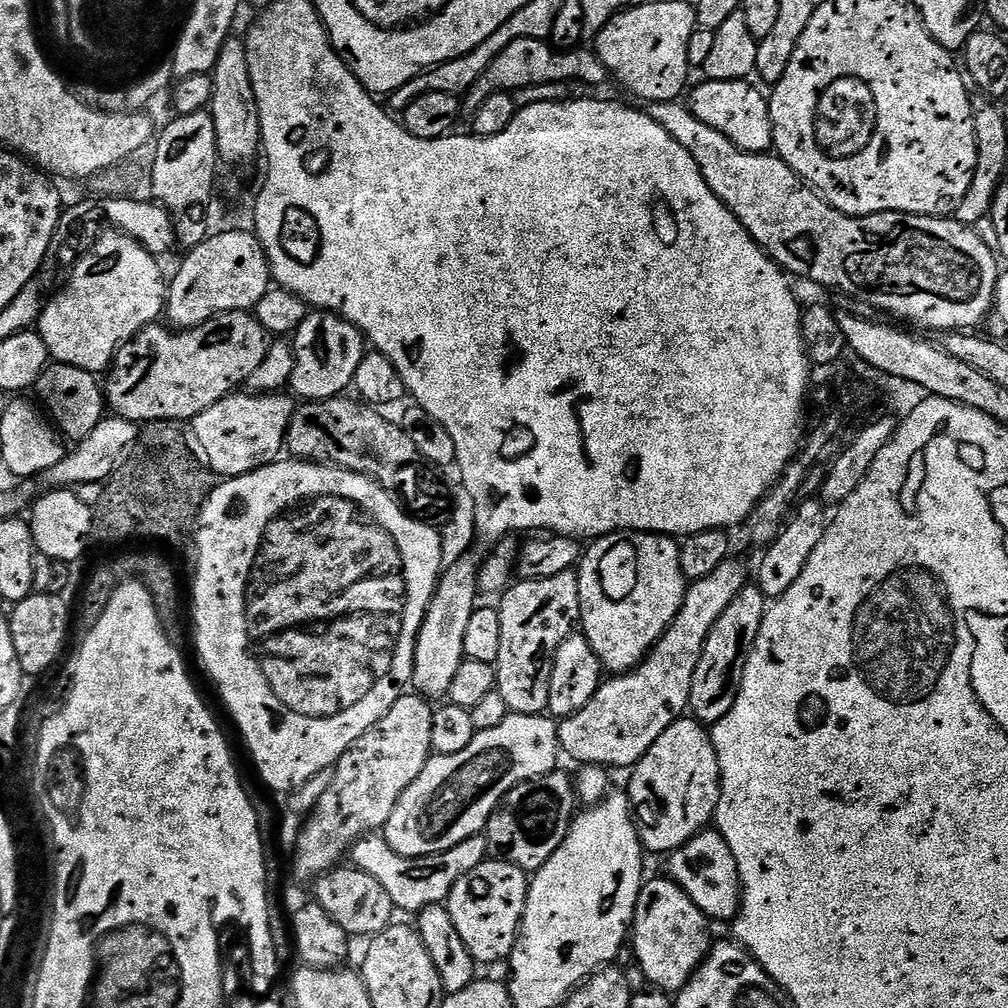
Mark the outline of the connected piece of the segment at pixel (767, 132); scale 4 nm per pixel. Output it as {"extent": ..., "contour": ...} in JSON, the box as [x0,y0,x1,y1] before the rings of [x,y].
{"extent":[690,80,772,152],"contour":[[[704,80],[692,92],[690,107],[706,126],[714,126],[744,152],[768,152],[772,148],[769,97],[748,80]]]}

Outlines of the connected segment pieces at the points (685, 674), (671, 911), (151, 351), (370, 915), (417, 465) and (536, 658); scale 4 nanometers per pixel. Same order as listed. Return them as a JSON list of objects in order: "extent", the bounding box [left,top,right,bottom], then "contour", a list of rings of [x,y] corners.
[{"extent":[559,560,746,769],"contour":[[[724,560],[714,573],[687,585],[674,622],[637,668],[605,679],[582,710],[559,721],[560,746],[565,757],[568,755],[570,759],[577,760],[580,766],[631,769],[673,720],[685,715],[694,670],[698,670],[698,658],[702,658],[710,626],[718,622],[722,610],[734,602],[734,594],[738,594],[746,583],[743,566],[734,560]]]},{"extent":[630,879,713,994],"contour":[[[645,879],[640,886],[636,913],[630,929],[630,948],[635,963],[640,965],[645,981],[653,989],[665,994],[675,994],[708,957],[713,937],[708,937],[709,917],[677,886],[675,880]]]},{"extent":[106,312,270,426],"contour":[[[227,312],[221,316],[215,316],[213,320],[207,320],[205,324],[199,324],[196,328],[187,330],[173,330],[171,327],[149,326],[136,335],[133,340],[127,340],[125,344],[116,352],[116,356],[112,359],[110,371],[107,373],[108,384],[106,380],[106,404],[115,415],[132,420],[137,426],[147,426],[157,422],[180,422],[176,420],[184,420],[184,422],[192,421],[198,414],[202,414],[210,406],[214,406],[222,398],[226,398],[229,394],[235,393],[236,388],[243,385],[249,378],[250,374],[254,374],[254,369],[262,363],[262,358],[266,358],[266,350],[270,343],[270,334],[263,326],[256,321],[255,315],[248,312]]]},{"extent":[315,866,394,938],"contour":[[[355,866],[344,867],[331,868],[329,872],[323,872],[315,880],[315,903],[320,904],[322,910],[326,910],[326,914],[330,914],[330,918],[334,918],[334,922],[338,922],[338,926],[342,926],[342,930],[347,932],[349,937],[371,938],[376,936],[393,923],[394,905],[390,894],[386,894],[386,889],[362,869]]]},{"extent":[287,395,454,521],"contour":[[[342,395],[333,400],[301,403],[288,423],[287,451],[298,460],[336,464],[366,474],[392,493],[417,520],[443,521],[452,511],[454,496],[440,481],[441,473],[418,454],[418,446],[406,438],[395,419],[387,420],[380,413],[383,411],[371,404],[348,399],[347,395]]]},{"extent":[494,571,580,716],"contour":[[[570,571],[554,574],[550,578],[520,580],[513,583],[499,600],[502,650],[498,650],[494,665],[496,691],[502,694],[509,713],[539,716],[548,707],[554,654],[558,646],[562,646],[562,642],[573,635],[580,618],[579,575]]]}]

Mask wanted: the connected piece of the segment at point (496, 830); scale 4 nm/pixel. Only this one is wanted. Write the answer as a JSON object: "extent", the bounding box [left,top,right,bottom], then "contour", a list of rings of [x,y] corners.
{"extent":[486,770,578,874],"contour":[[[553,770],[538,778],[530,778],[511,788],[500,799],[500,807],[492,811],[486,829],[488,851],[495,859],[505,860],[526,873],[535,874],[552,857],[554,850],[558,850],[558,846],[562,846],[578,812],[578,797],[573,777],[571,775],[568,777],[566,773],[560,771]]]}

